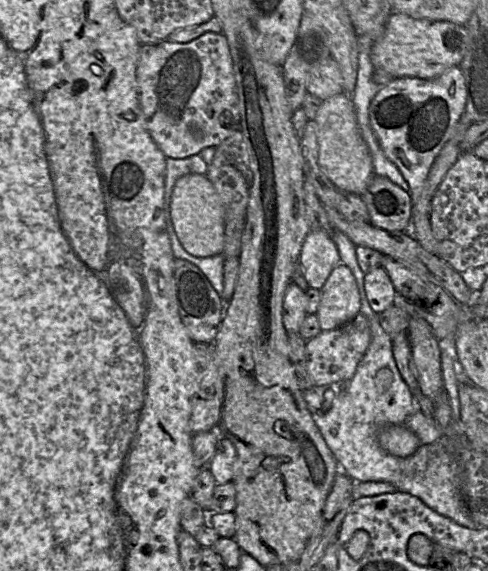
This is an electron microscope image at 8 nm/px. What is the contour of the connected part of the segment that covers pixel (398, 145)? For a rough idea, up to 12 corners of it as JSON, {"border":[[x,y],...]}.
{"border":[[458,65],[394,78],[369,108],[384,154],[409,185],[406,232],[433,254],[417,210],[428,172],[465,111]]}

